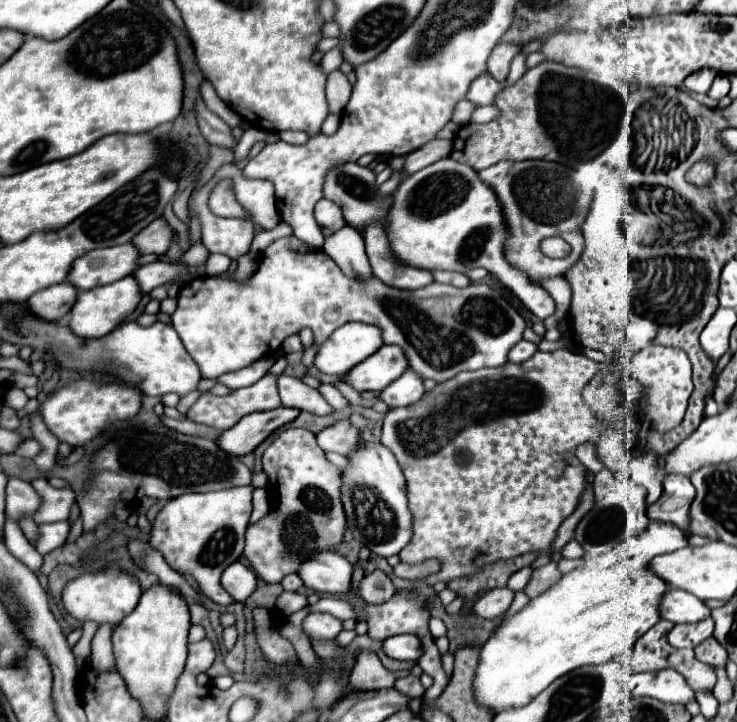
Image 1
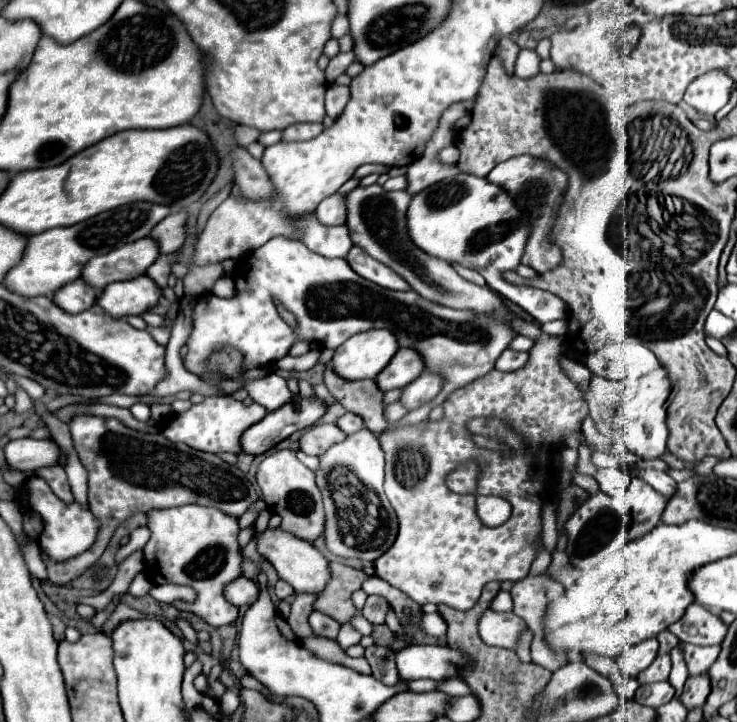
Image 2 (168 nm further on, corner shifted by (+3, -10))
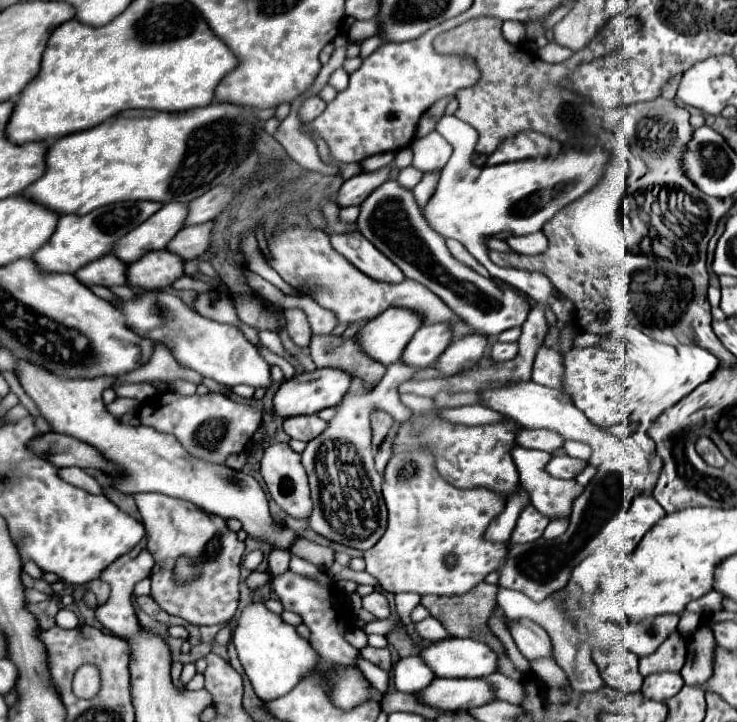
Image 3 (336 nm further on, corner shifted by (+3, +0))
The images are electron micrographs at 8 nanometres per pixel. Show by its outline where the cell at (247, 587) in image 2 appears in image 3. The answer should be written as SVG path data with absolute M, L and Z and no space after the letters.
M252 572L248 578L246 578L246 586L250 588L250 590L256 590L256 588L260 588L260 586L264 586L266 582L268 582L268 578L270 578L270 574L264 574L264 572Z

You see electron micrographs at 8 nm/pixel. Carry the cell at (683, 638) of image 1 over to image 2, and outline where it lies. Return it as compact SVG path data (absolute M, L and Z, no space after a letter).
M684 644L684 658L688 664L690 676L702 676L710 670L710 666L716 662L720 654L720 646L694 646Z

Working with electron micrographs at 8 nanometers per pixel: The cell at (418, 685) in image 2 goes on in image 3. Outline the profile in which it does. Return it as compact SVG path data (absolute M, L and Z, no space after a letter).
M408 656L398 660L398 664L393 667L393 678L400 692L412 694L426 688L426 684L434 680L434 672L422 664L422 658Z

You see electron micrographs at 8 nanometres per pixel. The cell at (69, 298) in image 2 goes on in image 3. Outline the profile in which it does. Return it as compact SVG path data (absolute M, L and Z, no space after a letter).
M112 254L102 256L86 266L82 266L74 276L84 286L122 286L126 282L124 278L126 264L116 260Z

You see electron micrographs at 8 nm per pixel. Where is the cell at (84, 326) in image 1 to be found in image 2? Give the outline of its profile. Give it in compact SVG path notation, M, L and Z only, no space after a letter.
M146 274L124 280L124 282L112 282L106 286L98 296L98 306L104 308L114 318L126 318L126 316L140 316L142 312L154 308L158 300L162 298L162 288Z

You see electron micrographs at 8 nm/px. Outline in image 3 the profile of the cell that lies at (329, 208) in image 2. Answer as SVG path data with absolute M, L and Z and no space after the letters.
M386 166L386 168L374 170L374 172L362 172L350 180L346 180L336 194L336 204L340 208L358 206L376 188L376 184L382 184L388 180L388 170L390 168Z

